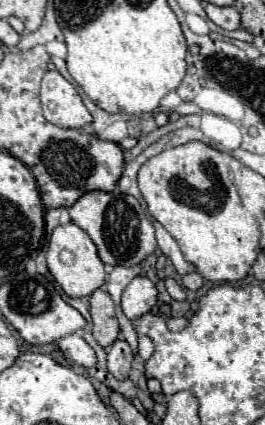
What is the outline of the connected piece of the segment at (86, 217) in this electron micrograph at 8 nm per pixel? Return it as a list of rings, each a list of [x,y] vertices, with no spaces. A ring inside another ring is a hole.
[[[88,191],[72,207],[68,207],[72,221],[84,229],[98,247],[98,255],[108,265],[132,267],[142,263],[156,249],[154,227],[144,215],[140,203],[132,195]]]

